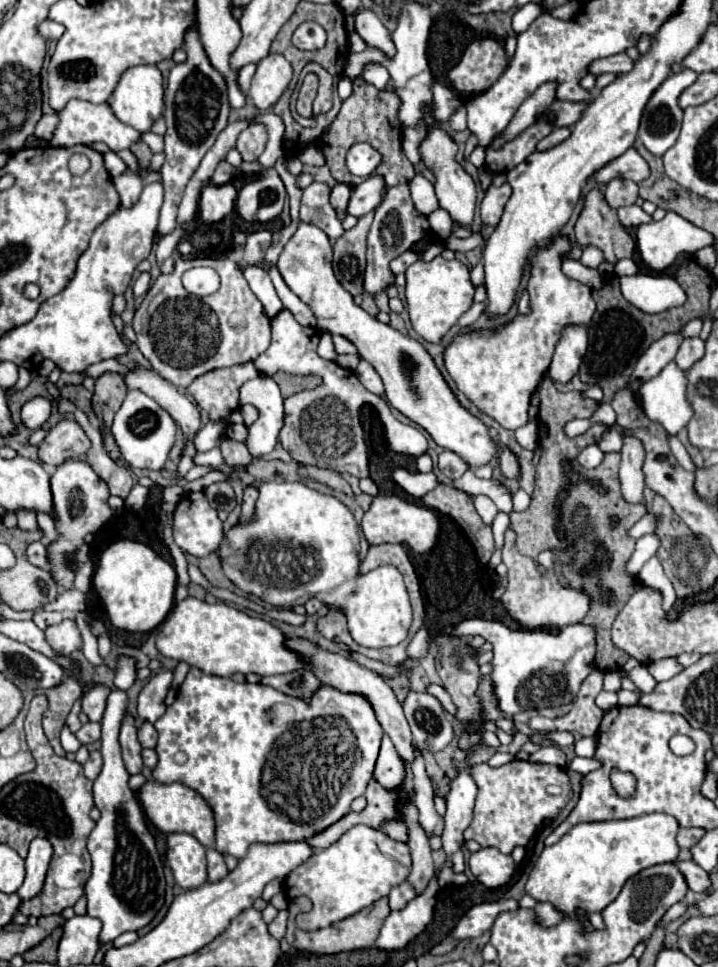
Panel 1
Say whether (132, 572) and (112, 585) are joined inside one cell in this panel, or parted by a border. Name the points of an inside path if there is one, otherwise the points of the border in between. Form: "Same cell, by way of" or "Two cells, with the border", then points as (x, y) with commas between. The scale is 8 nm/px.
Same cell, by way of (119, 573)

